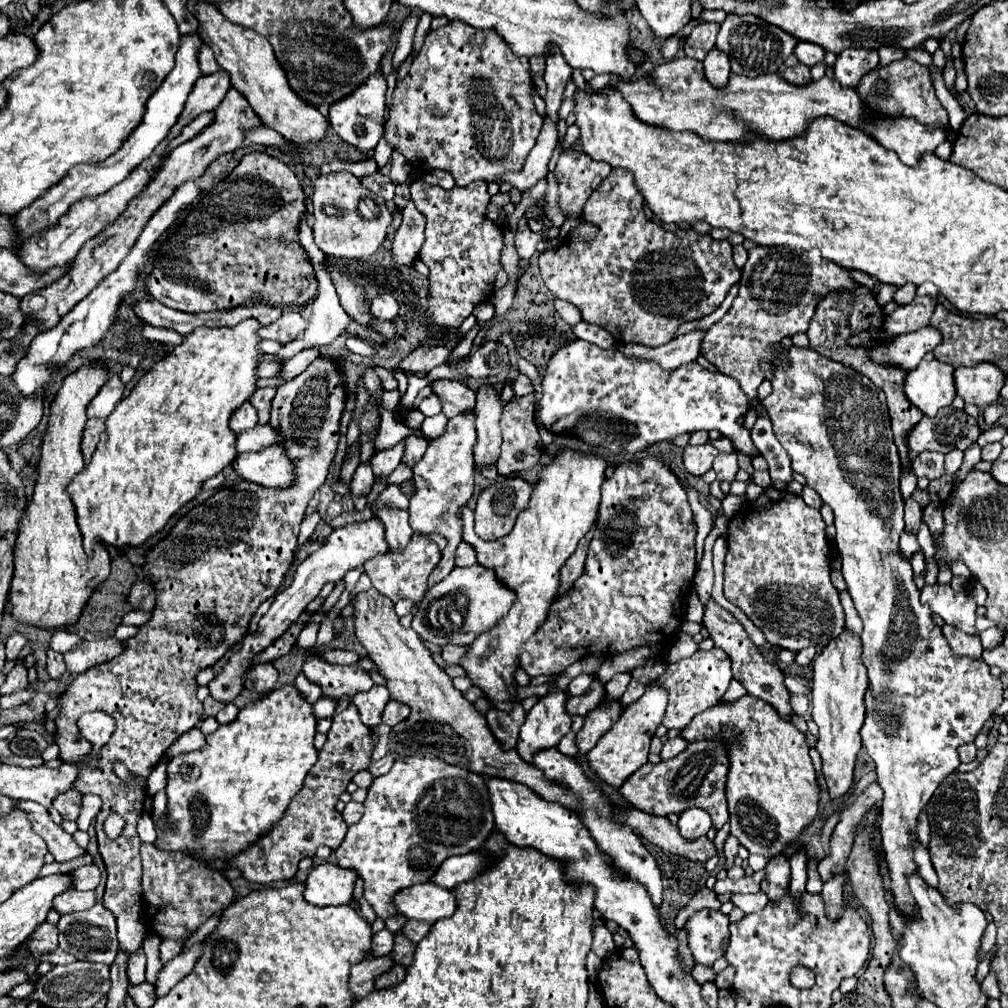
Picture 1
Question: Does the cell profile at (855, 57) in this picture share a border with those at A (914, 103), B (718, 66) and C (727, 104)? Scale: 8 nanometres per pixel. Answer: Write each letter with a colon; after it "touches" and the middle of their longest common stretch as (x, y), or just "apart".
A: touches (864, 74)
B: apart
C: touches (843, 85)

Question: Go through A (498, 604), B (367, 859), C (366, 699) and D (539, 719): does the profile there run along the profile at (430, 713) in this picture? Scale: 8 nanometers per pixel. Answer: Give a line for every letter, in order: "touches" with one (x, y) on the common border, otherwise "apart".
A: touches (417, 633)
B: touches (445, 762)
C: touches (388, 691)
D: touches (521, 756)

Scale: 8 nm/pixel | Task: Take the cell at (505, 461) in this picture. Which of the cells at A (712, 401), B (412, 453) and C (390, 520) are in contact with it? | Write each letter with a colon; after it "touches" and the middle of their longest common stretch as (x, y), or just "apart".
A: touches (535, 415)
B: apart
C: apart

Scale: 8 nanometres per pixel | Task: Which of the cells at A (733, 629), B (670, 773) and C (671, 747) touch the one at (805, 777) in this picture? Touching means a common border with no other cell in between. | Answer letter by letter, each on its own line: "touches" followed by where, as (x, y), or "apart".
A: touches (770, 705)
B: touches (726, 772)
C: touches (684, 738)

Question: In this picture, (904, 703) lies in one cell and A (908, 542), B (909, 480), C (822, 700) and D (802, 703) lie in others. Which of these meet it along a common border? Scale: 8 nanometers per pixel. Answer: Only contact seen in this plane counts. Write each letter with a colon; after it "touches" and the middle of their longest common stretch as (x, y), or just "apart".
A: touches (899, 547)
B: touches (899, 486)
C: touches (866, 691)
D: apart

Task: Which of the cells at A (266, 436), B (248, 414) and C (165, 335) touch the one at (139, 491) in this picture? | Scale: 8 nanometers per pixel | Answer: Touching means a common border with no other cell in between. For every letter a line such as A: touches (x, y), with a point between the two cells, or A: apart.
A: touches (235, 444)
B: touches (232, 416)
C: touches (177, 343)

